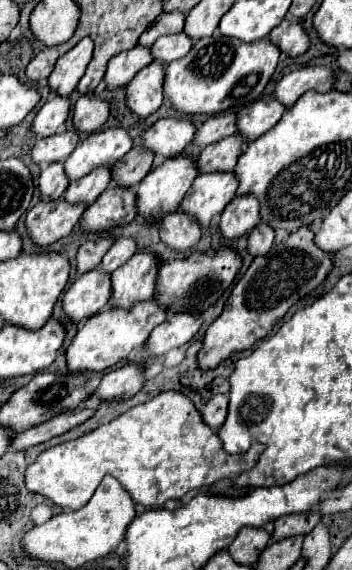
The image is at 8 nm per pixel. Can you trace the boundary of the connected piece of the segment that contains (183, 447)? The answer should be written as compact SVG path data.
M160 392L112 422L42 452L26 470L26 488L44 494L60 508L78 510L92 498L104 474L112 474L136 504L158 508L168 500L180 500L192 490L254 468L262 448L262 444L254 444L246 454L228 454L188 396Z

